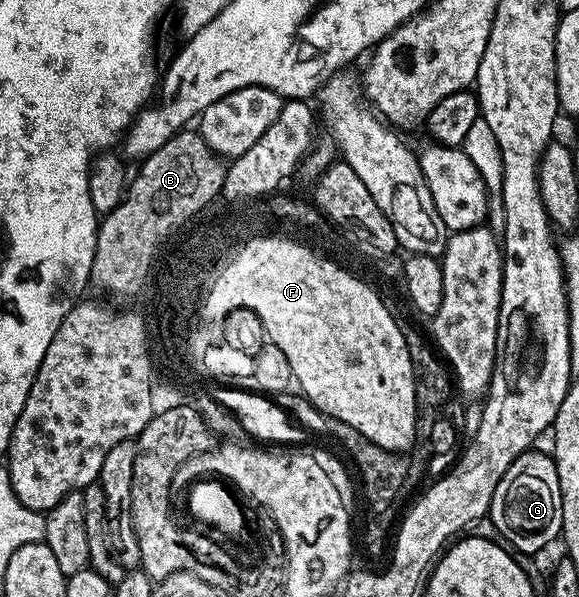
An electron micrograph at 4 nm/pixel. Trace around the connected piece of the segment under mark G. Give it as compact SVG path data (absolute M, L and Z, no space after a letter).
M531 448L512 460L512 468L504 472L504 480L496 484L489 517L502 536L501 541L519 554L537 555L537 550L557 539L562 533L562 493L553 457Z

